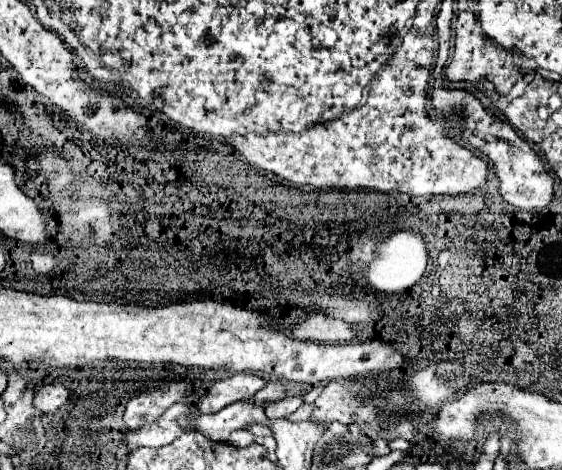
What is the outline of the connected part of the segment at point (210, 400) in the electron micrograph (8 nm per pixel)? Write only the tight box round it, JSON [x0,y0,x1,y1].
[196,373,266,413]

